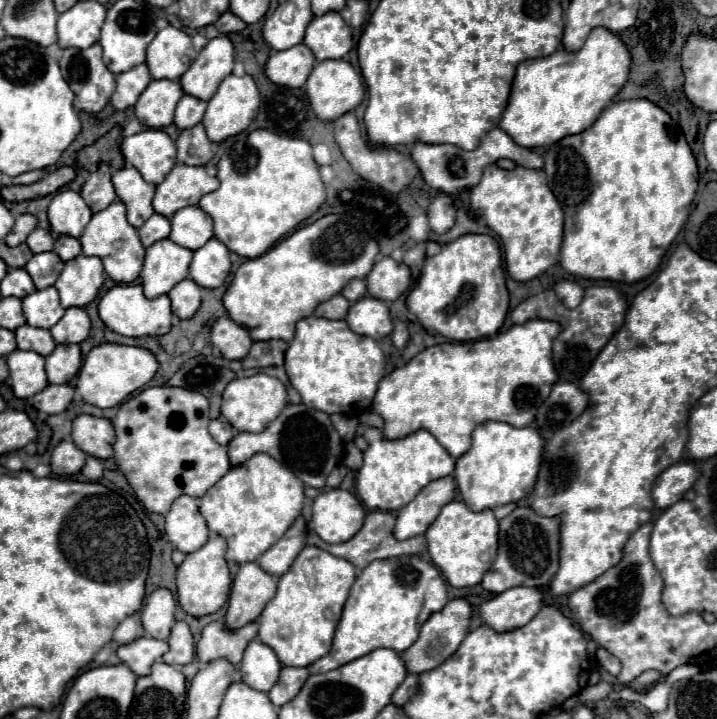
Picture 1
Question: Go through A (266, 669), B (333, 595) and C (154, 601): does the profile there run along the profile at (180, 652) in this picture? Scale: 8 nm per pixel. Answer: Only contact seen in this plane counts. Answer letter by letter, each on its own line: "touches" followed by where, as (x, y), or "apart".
A: apart
B: apart
C: touches (170, 630)

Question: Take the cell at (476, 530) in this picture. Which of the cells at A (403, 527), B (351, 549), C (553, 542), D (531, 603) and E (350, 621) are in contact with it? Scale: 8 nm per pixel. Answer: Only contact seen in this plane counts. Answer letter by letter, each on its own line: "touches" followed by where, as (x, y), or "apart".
A: touches (439, 513)
B: touches (425, 543)
C: touches (495, 555)
D: apart
E: touches (438, 569)

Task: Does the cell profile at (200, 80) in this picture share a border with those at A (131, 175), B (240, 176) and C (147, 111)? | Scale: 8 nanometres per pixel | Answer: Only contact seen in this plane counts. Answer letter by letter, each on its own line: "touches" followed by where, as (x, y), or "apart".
A: apart
B: apart
C: touches (181, 87)

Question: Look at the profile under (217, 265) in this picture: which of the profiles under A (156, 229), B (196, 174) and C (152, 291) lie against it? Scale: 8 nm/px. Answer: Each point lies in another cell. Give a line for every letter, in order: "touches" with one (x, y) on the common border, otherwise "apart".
A: apart
B: apart
C: touches (189, 264)

